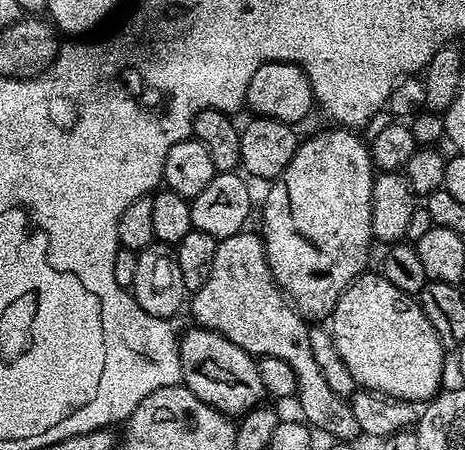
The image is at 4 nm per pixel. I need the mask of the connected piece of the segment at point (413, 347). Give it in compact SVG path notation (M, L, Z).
M365 272L348 285L332 313L330 331L357 387L417 404L441 393L446 351L438 332L420 302L390 284L383 273Z

